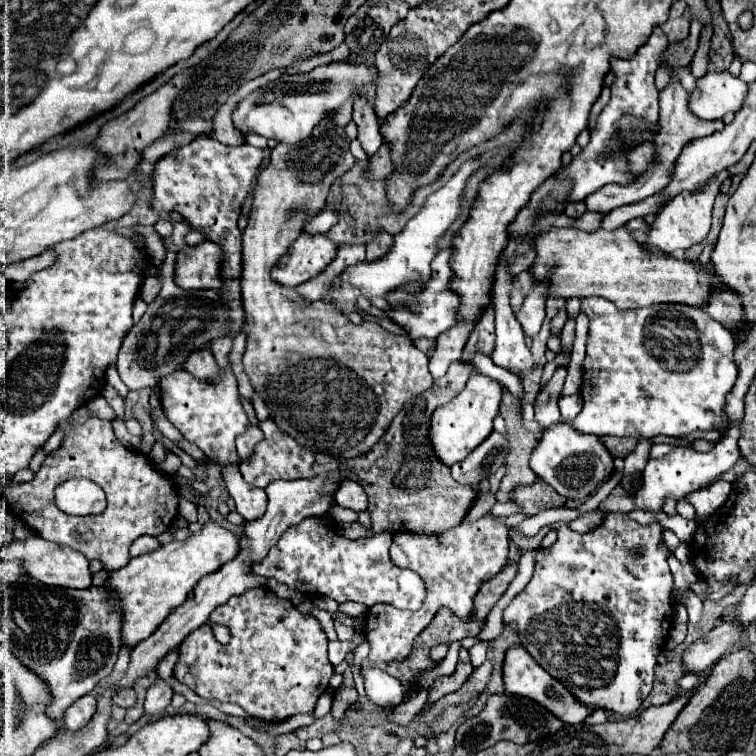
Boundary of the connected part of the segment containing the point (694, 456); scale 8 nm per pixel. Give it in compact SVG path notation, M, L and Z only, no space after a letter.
M740 423L730 425L724 439L720 439L712 451L708 453L696 453L692 449L680 447L660 459L650 459L646 463L646 469L642 471L642 487L636 491L634 501L636 507L644 509L662 509L662 503L668 495L674 495L678 501L684 499L688 493L708 487L712 481L716 481L724 471L732 469L734 463L740 459L738 449L738 437L740 437Z

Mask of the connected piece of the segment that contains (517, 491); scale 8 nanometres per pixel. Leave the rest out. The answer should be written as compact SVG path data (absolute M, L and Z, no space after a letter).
M540 479L532 485L516 485L510 493L510 501L520 507L522 515L536 515L542 509L566 505L566 499Z

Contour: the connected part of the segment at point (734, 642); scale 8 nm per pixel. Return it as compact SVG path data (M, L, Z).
M716 625L712 631L696 639L682 655L684 661L684 673L704 673L724 657L726 653L732 653L740 647L742 639L746 637L746 631L738 625Z

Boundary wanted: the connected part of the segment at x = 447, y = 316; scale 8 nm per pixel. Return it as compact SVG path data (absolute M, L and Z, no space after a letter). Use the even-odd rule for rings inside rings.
M446 249L446 251L440 251L432 259L432 281L428 281L428 285L422 285L422 289L418 293L416 309L408 309L404 305L398 305L398 307L392 307L392 309L384 311L396 325L400 325L408 333L408 337L412 341L418 341L418 339L436 339L440 333L444 333L452 325L456 325L460 297L448 289L448 283L452 281L452 269L448 265L450 257L452 257L452 251Z

